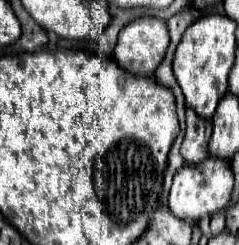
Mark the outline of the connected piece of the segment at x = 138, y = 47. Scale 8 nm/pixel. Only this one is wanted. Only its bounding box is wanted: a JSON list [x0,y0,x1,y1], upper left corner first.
[114,17,168,75]

